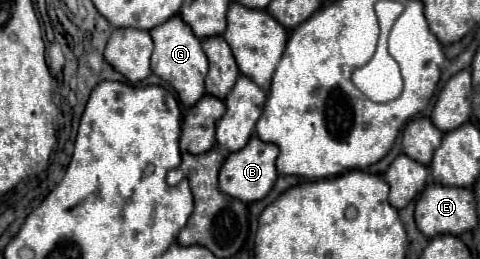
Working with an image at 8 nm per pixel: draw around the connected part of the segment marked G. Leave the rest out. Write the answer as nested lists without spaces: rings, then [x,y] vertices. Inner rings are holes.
[[[173,16],[167,22],[155,26],[151,30],[151,38],[155,42],[155,50],[151,56],[151,70],[165,82],[169,82],[177,94],[179,100],[189,108],[193,106],[203,94],[205,94],[205,76],[207,76],[207,56],[201,50],[201,40],[193,34],[189,26],[181,20],[181,16]]]

